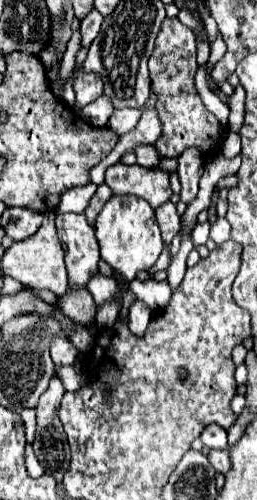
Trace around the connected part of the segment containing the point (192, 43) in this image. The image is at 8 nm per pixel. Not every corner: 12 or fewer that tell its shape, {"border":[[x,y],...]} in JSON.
{"border":[[167,18],[149,58],[161,158],[225,142],[195,88],[197,40]]}

